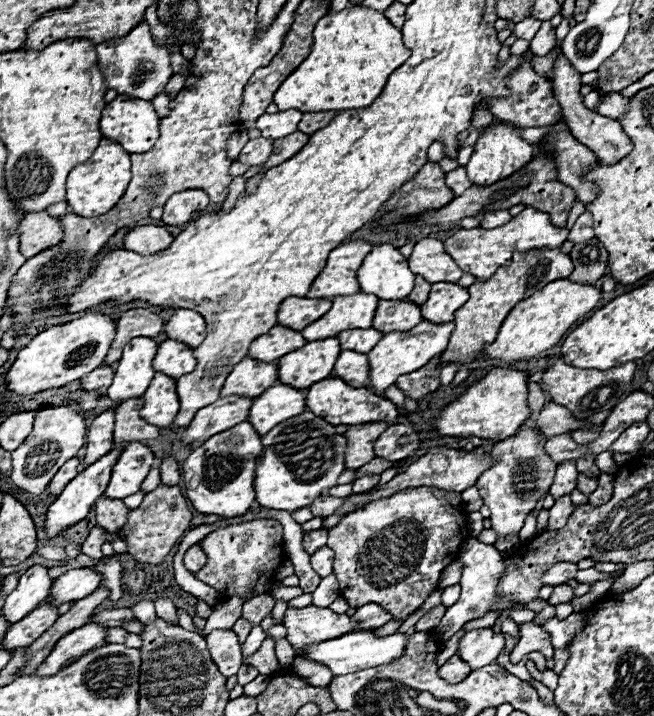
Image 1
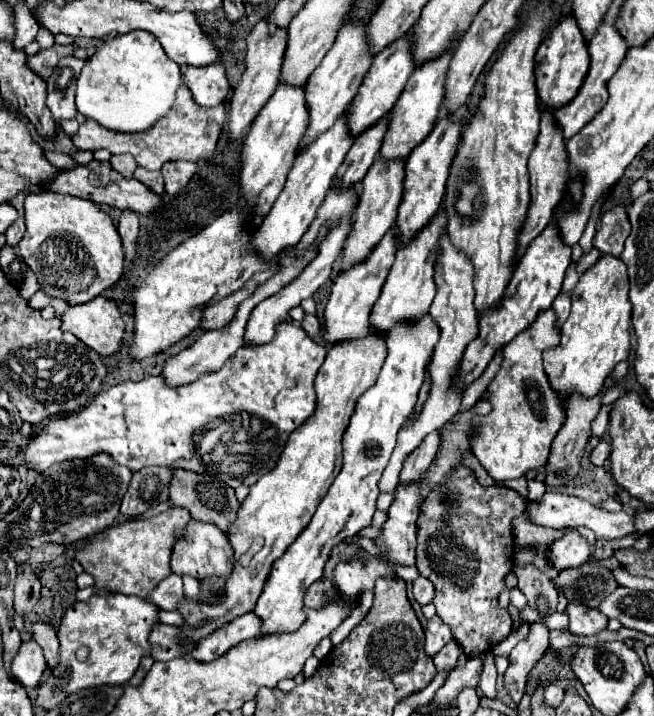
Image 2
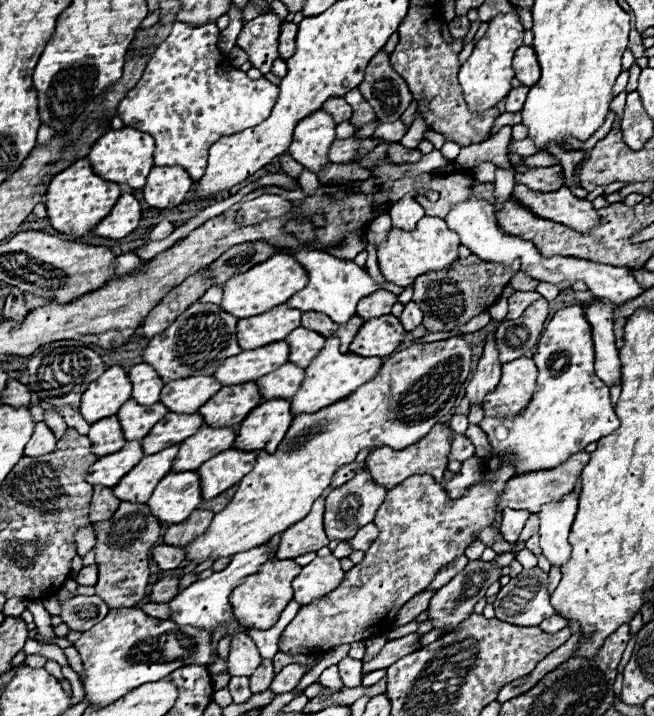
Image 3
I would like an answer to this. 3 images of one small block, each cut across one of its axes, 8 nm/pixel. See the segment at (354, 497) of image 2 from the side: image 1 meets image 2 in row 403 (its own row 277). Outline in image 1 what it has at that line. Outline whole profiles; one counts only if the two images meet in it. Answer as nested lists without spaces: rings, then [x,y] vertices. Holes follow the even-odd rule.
[[[382,244],[374,246],[374,250],[368,254],[364,264],[358,270],[358,282],[364,294],[374,294],[380,300],[406,300],[406,296],[414,288],[416,274],[410,272],[408,268],[408,258],[400,254],[400,250],[392,244]]]

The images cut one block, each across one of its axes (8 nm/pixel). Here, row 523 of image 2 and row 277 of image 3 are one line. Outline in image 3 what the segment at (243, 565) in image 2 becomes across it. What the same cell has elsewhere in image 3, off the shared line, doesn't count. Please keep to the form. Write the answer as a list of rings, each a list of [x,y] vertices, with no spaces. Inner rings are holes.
[[[288,252],[274,254],[266,262],[254,266],[252,270],[238,274],[228,284],[224,284],[224,300],[222,306],[230,314],[236,314],[238,318],[252,318],[258,314],[268,312],[274,306],[284,304],[296,290],[302,290],[308,284],[308,272],[296,262],[296,258]]]

